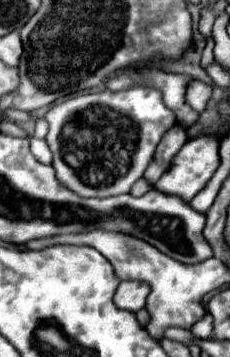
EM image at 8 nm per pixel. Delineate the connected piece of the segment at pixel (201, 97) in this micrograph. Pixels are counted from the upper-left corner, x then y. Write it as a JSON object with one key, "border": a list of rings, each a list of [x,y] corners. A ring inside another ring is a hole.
{"border":[[[193,80],[187,86],[185,98],[186,102],[188,102],[194,110],[202,112],[202,110],[206,108],[206,102],[208,102],[210,94],[212,94],[212,88],[210,88],[209,85],[199,80]]]}

